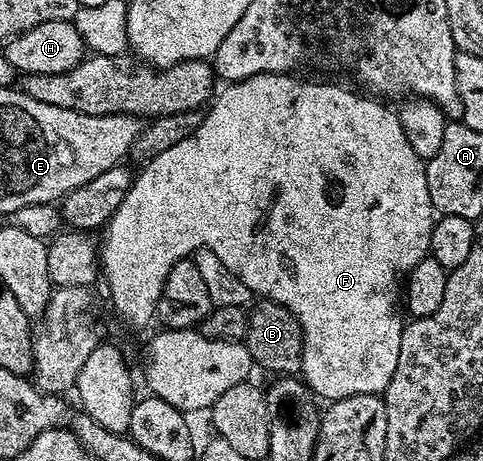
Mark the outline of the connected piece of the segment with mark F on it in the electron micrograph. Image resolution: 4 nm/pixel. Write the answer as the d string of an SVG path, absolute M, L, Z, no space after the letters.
M294 73L258 74L224 85L224 90L220 89L214 95L200 127L174 144L173 148L148 161L142 167L144 170L134 175L125 200L121 200L121 208L117 208L105 226L107 235L103 242L101 238L101 274L105 282L107 278L107 290L111 293L116 312L131 326L147 326L151 318L153 322L157 315L157 304L161 300L165 276L169 276L169 268L177 264L180 258L191 258L196 250L217 252L217 260L221 260L221 264L225 264L225 268L229 268L229 272L233 272L233 276L237 276L237 280L241 280L241 284L245 284L252 295L281 304L289 308L293 316L297 316L303 329L301 378L312 395L326 400L348 398L354 394L382 395L389 380L393 380L393 372L397 372L397 356L401 356L401 336L405 325L401 313L401 287L412 268L428 257L431 248L431 229L437 211L429 200L427 167L424 159L413 152L413 144L409 144L409 136L405 136L398 113L382 106L387 104L366 93L354 94L343 86L330 86L327 82L302 82L295 77L299 76Z

